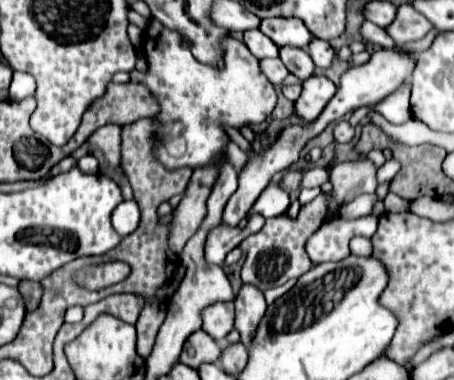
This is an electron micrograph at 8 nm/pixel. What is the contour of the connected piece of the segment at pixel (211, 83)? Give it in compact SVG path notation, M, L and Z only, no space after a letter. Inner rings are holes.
M151 21L151 27L145 31L143 35L143 53L145 59L149 63L149 73L141 75L139 71L131 71L131 81L139 81L145 83L155 99L161 105L161 113L159 117L155 117L157 121L161 121L161 129L163 131L181 131L181 137L187 143L187 151L181 157L173 157L167 153L167 149L161 145L161 141L157 143L157 157L159 161L167 167L167 169L177 169L177 167L203 167L217 161L218 156L226 150L229 143L229 137L223 131L223 125L231 125L231 127L241 127L247 123L261 123L265 121L265 117L273 111L275 103L277 103L277 95L275 95L275 87L271 85L271 81L267 81L267 77L263 75L259 61L249 53L249 49L237 41L235 37L227 37L225 41L225 69L215 69L211 65L203 65L199 63L187 49L187 43L177 35L171 33L167 29L163 29L157 21Z

